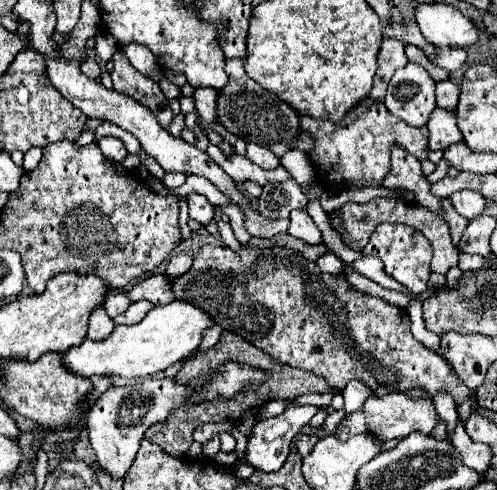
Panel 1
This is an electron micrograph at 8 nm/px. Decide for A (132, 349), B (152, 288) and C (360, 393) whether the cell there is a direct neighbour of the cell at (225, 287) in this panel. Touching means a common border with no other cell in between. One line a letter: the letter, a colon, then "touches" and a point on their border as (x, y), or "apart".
A: touches (198, 307)
B: touches (172, 288)
C: touches (361, 382)

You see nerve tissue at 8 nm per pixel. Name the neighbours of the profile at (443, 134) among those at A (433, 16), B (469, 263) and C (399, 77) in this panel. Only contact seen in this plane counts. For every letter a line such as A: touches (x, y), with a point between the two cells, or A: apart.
A: apart
B: apart
C: touches (430, 116)

